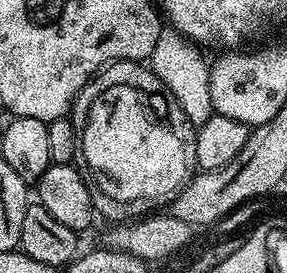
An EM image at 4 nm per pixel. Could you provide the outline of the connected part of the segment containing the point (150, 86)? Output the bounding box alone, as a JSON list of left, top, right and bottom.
[70,61,197,221]

